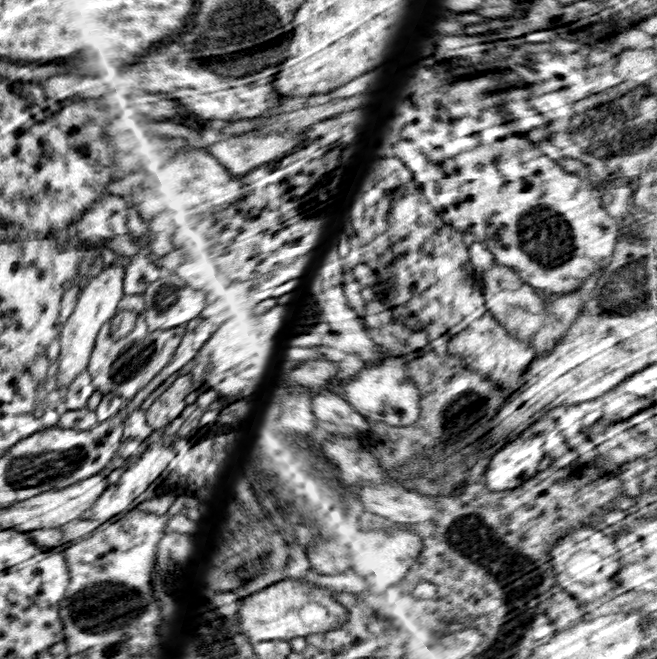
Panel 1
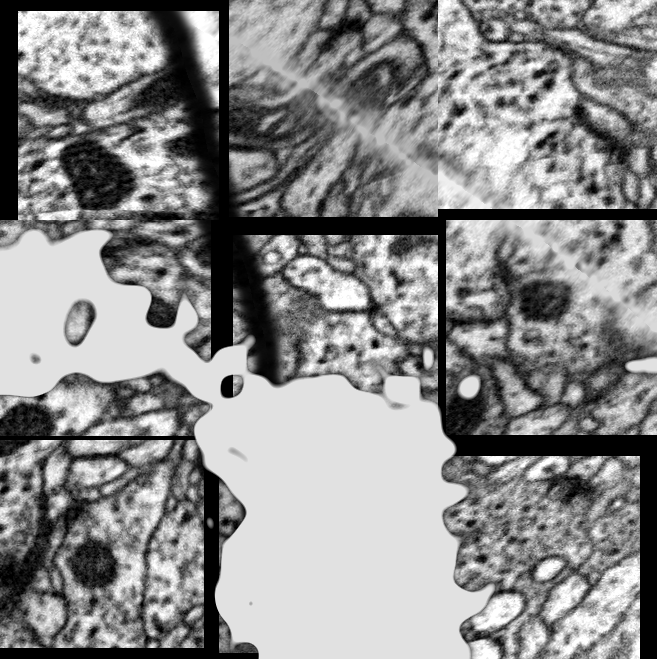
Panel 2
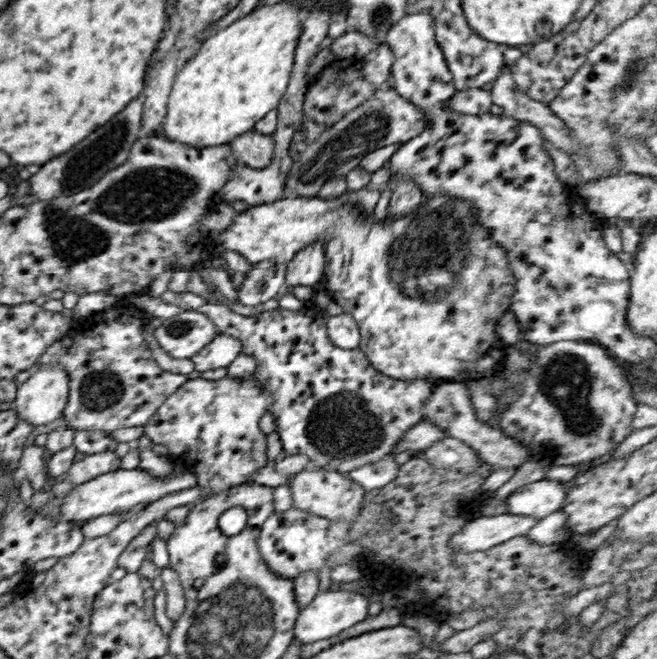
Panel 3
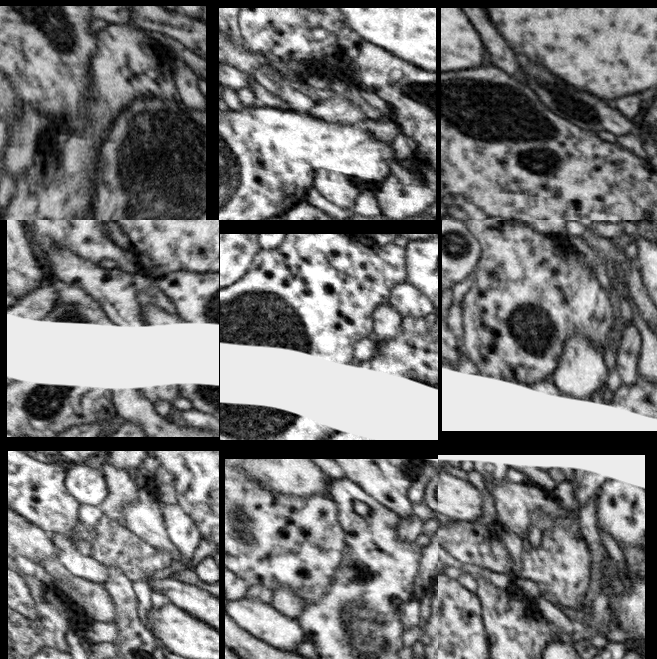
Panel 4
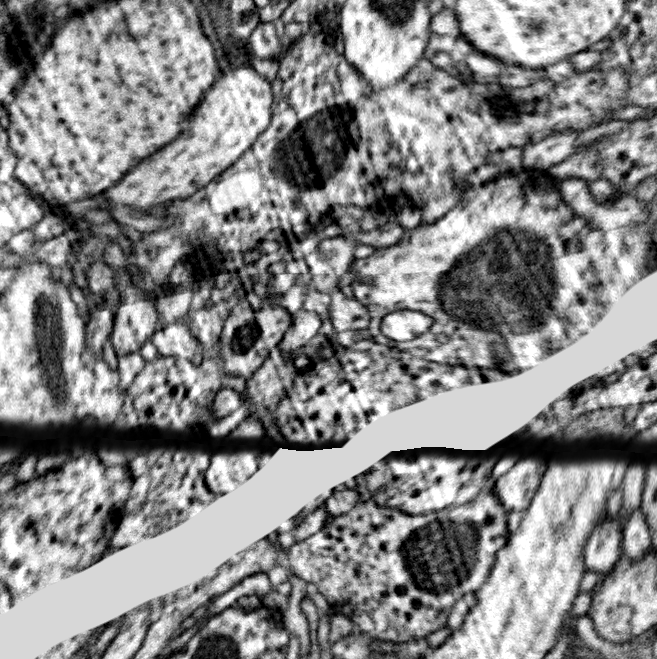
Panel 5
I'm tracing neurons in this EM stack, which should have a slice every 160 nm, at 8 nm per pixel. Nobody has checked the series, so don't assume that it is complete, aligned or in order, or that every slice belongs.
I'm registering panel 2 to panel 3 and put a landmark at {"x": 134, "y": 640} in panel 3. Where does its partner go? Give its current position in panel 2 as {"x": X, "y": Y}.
{"x": 187, "y": 586}

